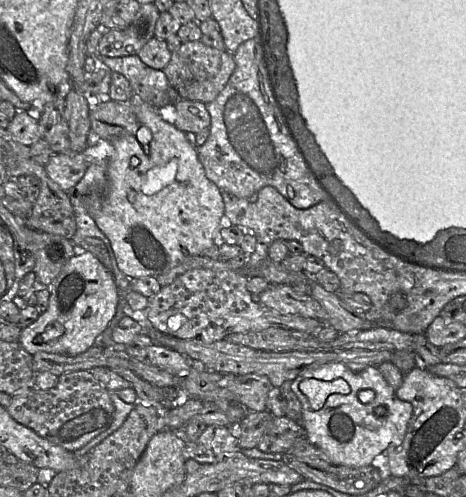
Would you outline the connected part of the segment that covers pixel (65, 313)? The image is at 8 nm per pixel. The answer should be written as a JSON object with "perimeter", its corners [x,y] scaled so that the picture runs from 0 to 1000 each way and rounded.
{"perimeter":[[[180,505],[146,523],[129,551],[105,577],[107,598],[101,622],[86,632],[77,646],[47,660],[39,688],[49,700],[73,714],[79,708],[101,708],[163,716],[195,700],[249,630],[255,608],[253,581],[242,553],[197,509]]]}

